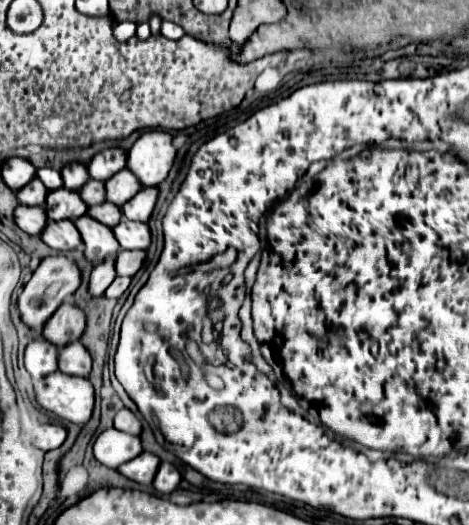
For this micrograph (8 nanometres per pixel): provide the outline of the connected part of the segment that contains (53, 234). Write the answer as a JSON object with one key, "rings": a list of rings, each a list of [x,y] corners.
{"rings":[[[62,220],[62,222],[48,222],[46,228],[42,230],[40,238],[44,240],[44,244],[48,244],[54,250],[60,252],[68,252],[68,250],[76,250],[82,244],[82,238],[74,226],[72,220]]]}

